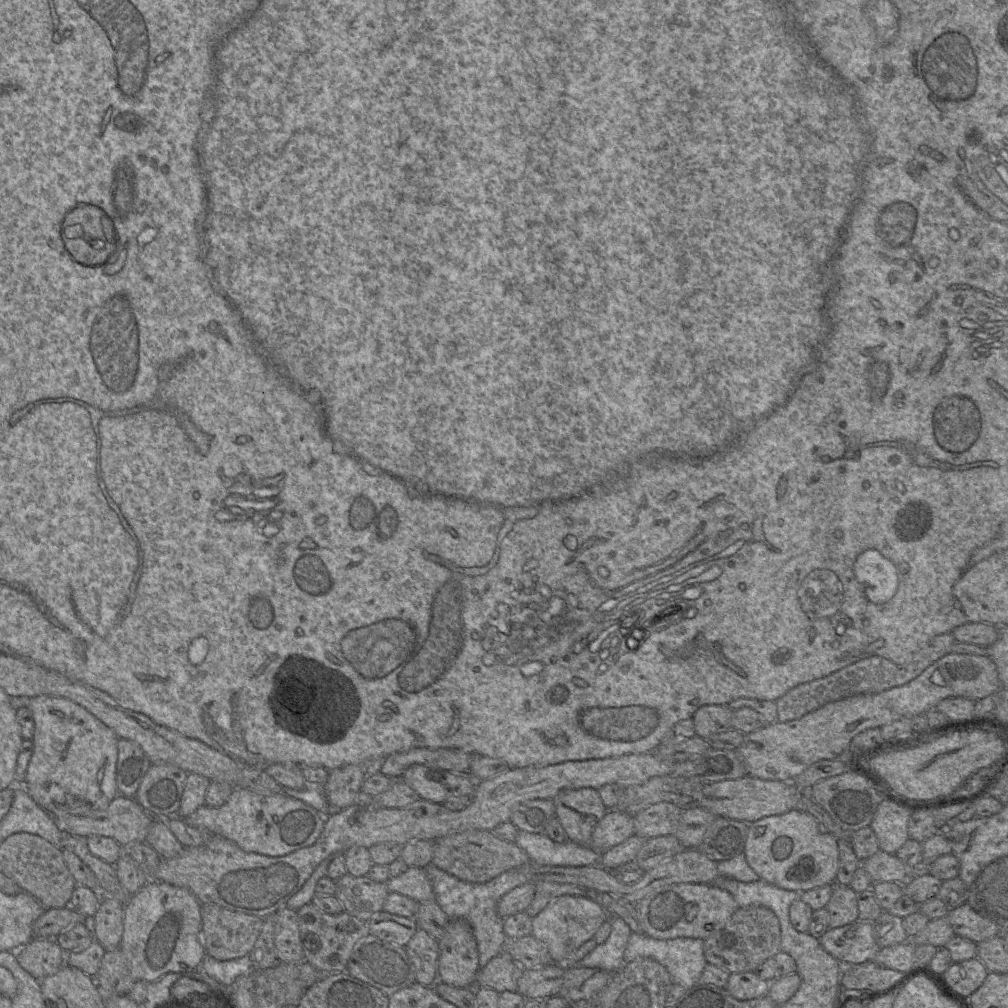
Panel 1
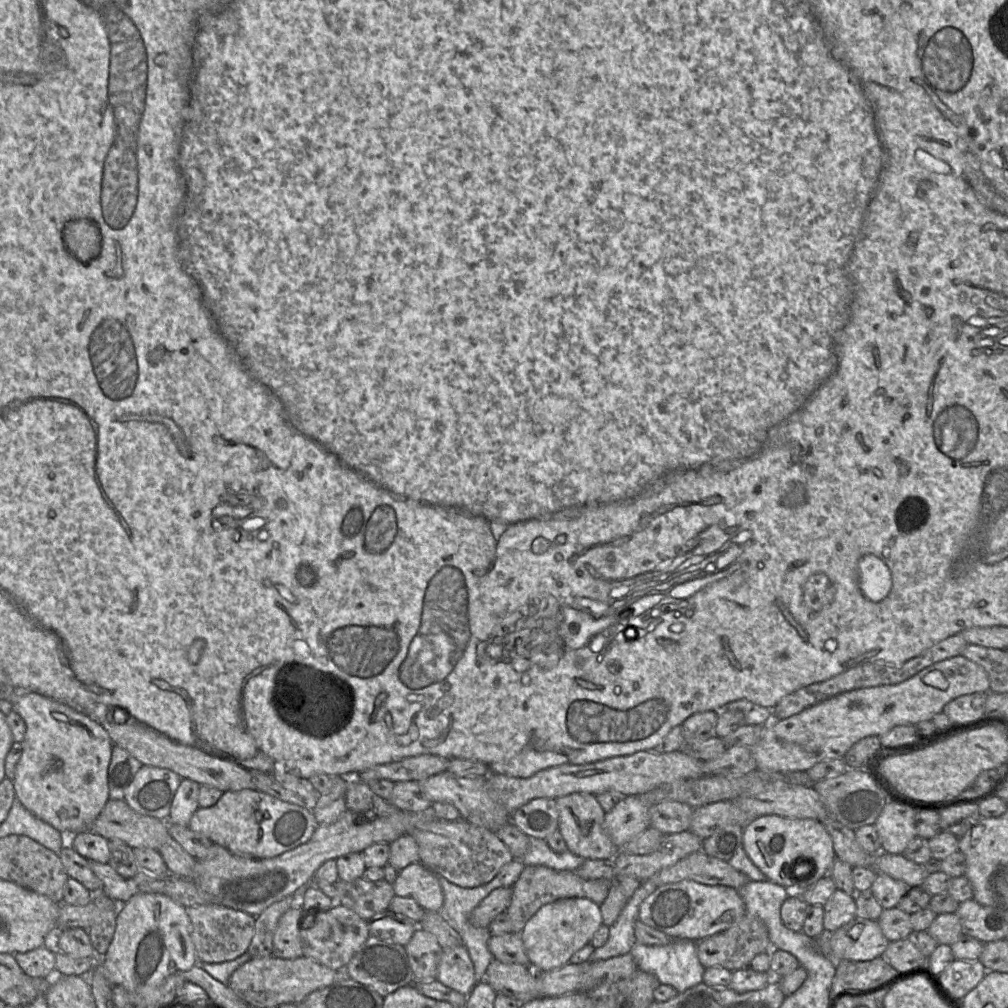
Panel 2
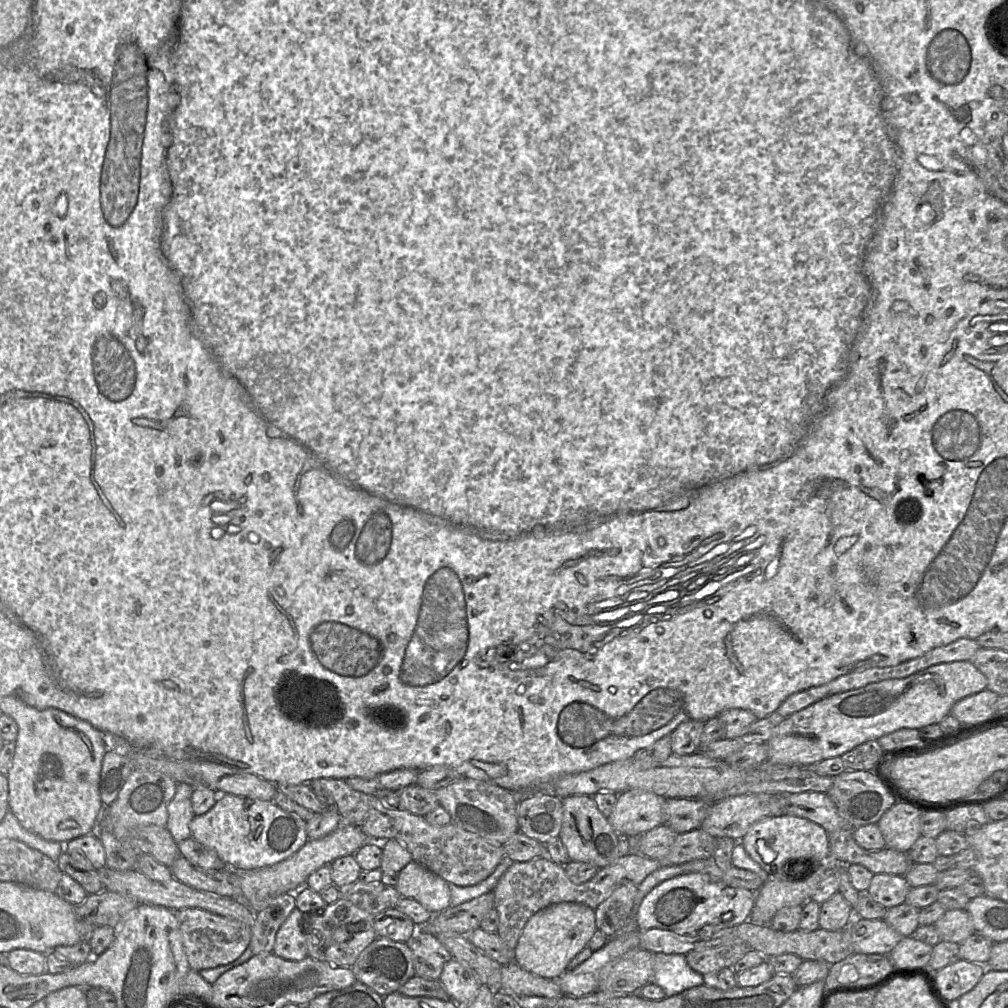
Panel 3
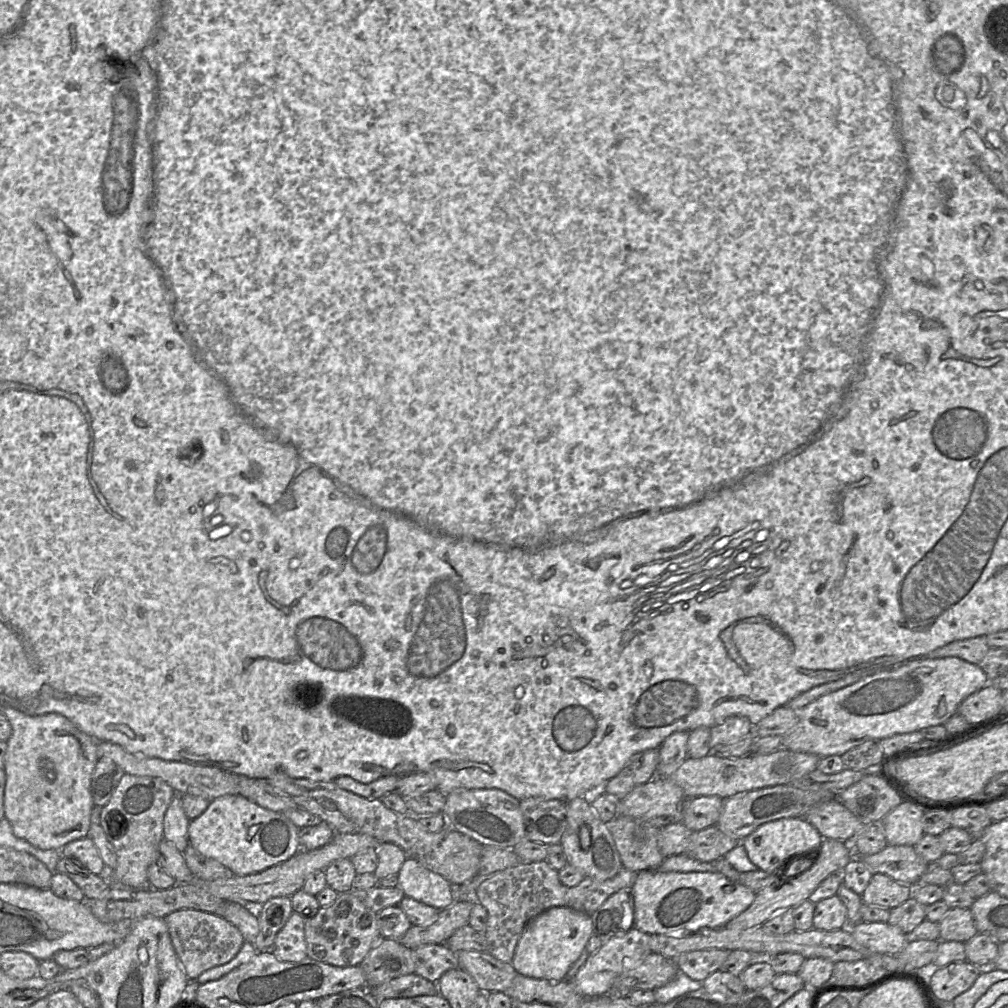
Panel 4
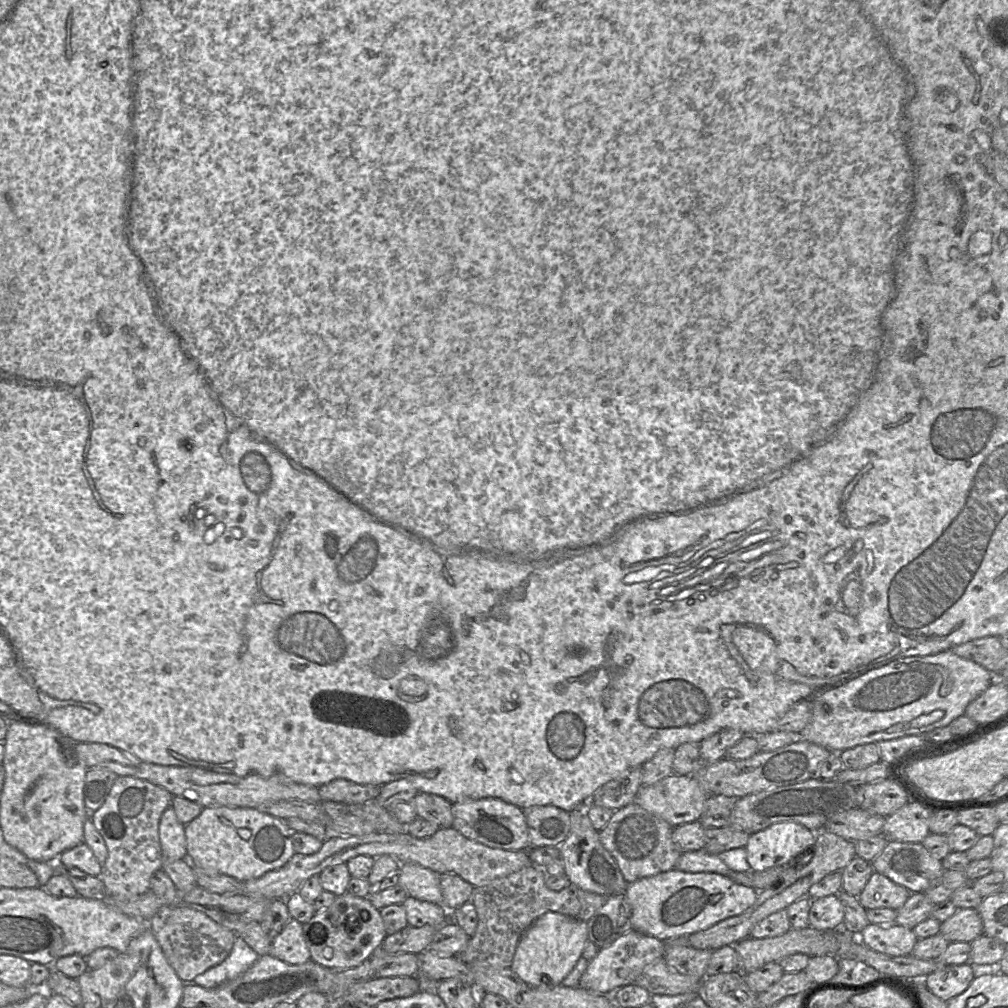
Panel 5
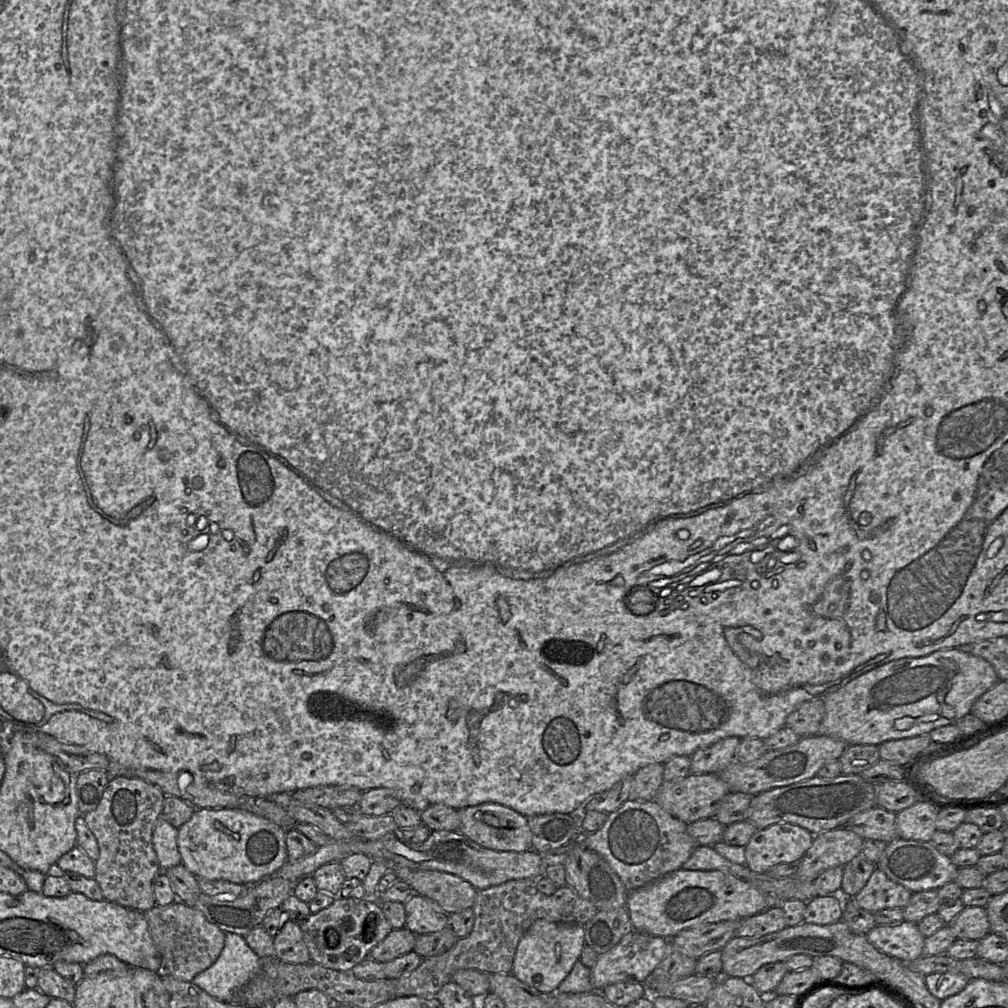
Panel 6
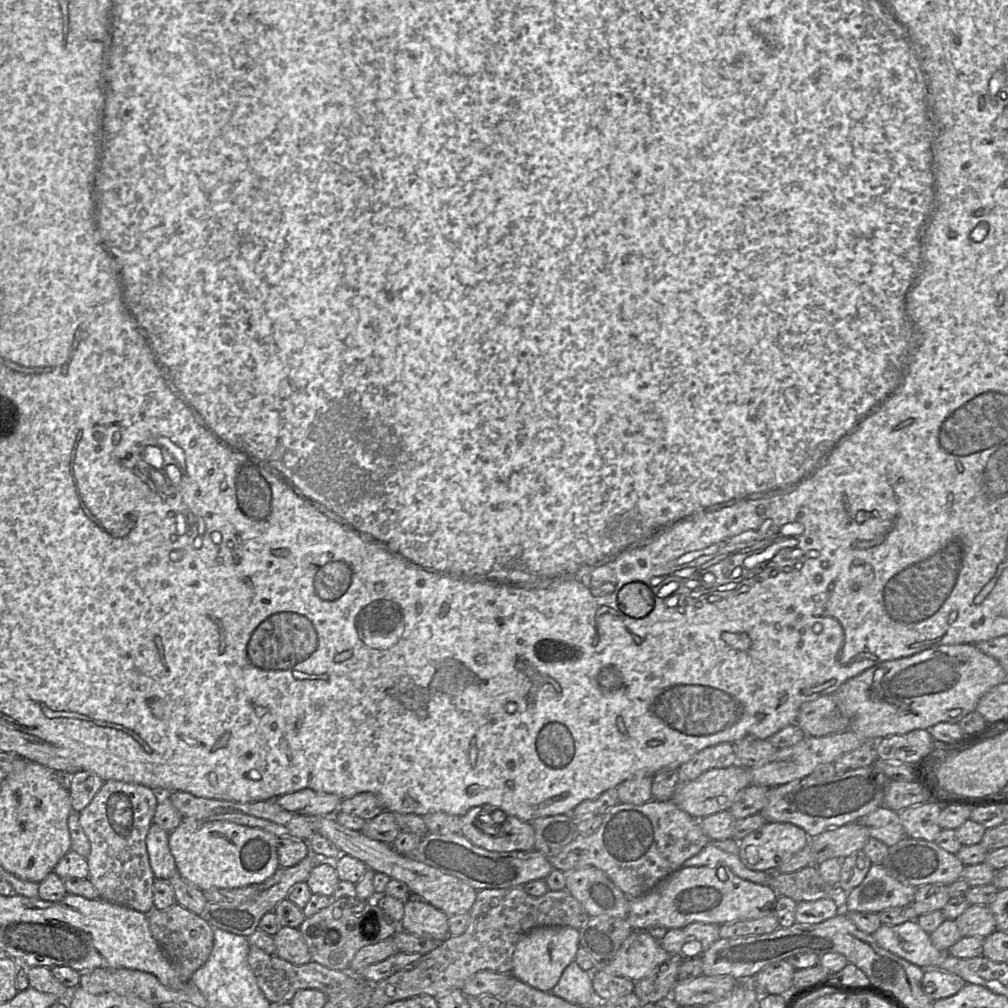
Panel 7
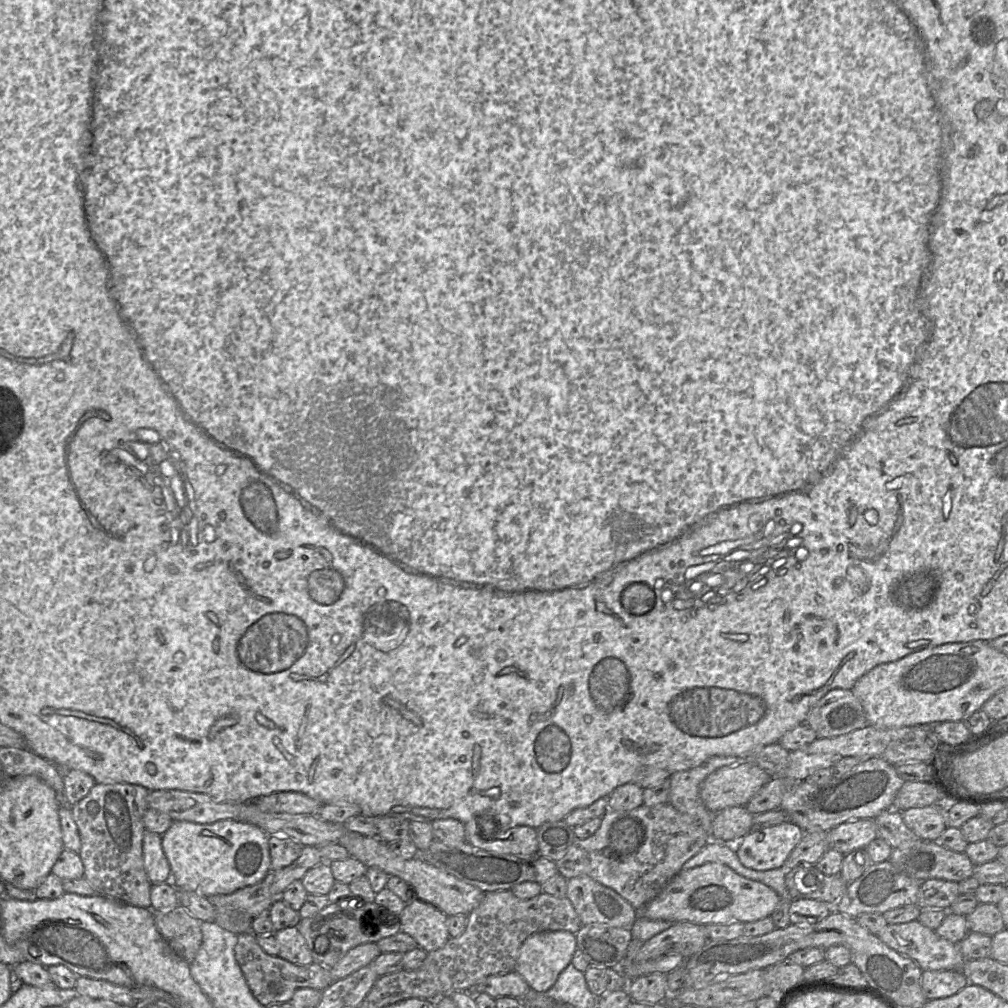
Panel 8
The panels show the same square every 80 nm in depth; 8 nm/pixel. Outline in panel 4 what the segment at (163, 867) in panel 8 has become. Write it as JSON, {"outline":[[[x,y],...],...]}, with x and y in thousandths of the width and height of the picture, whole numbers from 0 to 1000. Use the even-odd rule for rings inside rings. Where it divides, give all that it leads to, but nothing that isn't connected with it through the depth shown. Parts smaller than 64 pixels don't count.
{"outline":[[[174,787],[163,808],[162,832],[172,836],[179,845],[187,838],[188,815],[181,802],[180,788]]]}

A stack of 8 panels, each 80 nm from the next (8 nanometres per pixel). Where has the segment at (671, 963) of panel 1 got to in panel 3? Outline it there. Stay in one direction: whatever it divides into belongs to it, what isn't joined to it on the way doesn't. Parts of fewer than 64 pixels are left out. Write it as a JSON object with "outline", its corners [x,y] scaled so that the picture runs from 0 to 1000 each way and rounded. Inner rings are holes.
{"outline":[[[649,945],[647,975],[666,989],[698,976],[698,971],[683,957],[679,946]]]}

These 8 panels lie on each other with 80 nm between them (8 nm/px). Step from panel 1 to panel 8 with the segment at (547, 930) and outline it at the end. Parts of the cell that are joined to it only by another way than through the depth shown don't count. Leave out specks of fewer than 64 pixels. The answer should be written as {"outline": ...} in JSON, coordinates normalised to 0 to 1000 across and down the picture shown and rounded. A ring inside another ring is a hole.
{"outline":[[[564,924],[530,926],[516,938],[510,962],[518,968],[527,981],[541,984],[550,977],[555,966],[566,955],[571,940],[571,928]]]}

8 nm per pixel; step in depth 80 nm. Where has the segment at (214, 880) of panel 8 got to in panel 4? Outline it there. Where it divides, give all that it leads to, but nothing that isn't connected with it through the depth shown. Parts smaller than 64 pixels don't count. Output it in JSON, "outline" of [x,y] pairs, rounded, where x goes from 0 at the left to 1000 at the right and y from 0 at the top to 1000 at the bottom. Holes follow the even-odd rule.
{"outline":[[[239,789],[214,792],[187,818],[188,837],[235,869],[257,866],[295,847],[298,844],[296,825],[297,821],[281,806],[262,803]]]}

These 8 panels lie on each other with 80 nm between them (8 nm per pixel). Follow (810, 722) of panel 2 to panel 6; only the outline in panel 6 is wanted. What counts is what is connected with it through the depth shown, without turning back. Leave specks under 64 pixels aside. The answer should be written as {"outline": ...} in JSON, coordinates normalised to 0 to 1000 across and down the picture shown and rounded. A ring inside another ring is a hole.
{"outline":[[[951,643],[933,644],[914,652],[897,652],[890,655],[885,655],[845,674],[835,682],[821,686],[814,691],[810,691],[815,692],[817,697],[817,710],[811,729],[819,729],[831,732],[839,736],[841,739],[865,738],[872,740],[873,738],[883,734],[921,728],[928,722],[948,717],[952,712],[961,708],[967,695],[974,688],[984,683],[990,676],[991,673],[985,661],[979,655],[952,645]]]}

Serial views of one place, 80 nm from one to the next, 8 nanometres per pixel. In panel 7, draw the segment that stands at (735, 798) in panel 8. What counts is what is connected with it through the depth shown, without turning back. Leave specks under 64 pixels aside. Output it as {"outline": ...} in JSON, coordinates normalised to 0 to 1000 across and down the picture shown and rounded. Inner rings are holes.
{"outline":[[[734,758],[721,762],[709,762],[700,765],[690,773],[674,777],[666,796],[689,813],[697,813],[703,809],[723,804],[731,789],[745,779],[743,763]]]}

